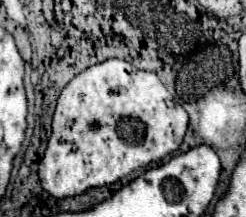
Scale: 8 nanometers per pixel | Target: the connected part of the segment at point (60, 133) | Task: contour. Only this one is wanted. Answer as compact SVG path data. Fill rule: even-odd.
M108 59L104 63L92 65L76 75L58 97L52 121L52 135L38 171L42 187L50 195L64 199L80 195L92 187L110 185L126 177L134 169L146 167L176 151L184 139L186 127L188 113L174 101L174 97L162 85L156 73L138 69L124 59Z

